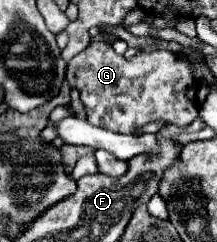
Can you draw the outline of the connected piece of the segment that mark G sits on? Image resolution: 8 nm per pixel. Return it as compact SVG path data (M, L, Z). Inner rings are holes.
M90 46L68 62L66 80L80 90L80 102L86 108L88 122L112 132L130 134L144 124L162 118L176 126L188 126L198 116L196 78L190 60L172 52L138 52L132 58L118 56L110 46ZM102 48L104 50L98 50ZM108 48L108 50L106 50Z

